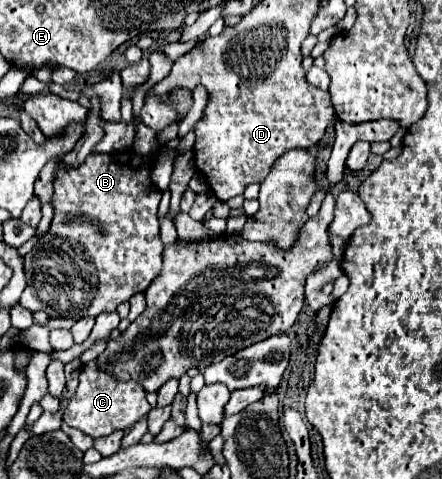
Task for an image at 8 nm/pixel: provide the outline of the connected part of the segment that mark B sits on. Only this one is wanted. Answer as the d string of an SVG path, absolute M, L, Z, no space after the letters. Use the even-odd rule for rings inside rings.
M131 149L127 151L121 151L121 153L99 153L99 155L89 155L85 159L85 163L79 167L79 169L71 169L71 171L65 171L65 169L57 169L55 171L55 181L53 181L53 187L55 187L55 195L53 195L53 201L51 205L55 207L55 217L53 217L53 223L51 223L51 229L47 235L43 235L39 239L39 243L25 255L25 279L27 279L27 287L19 299L19 305L29 309L31 313L35 311L45 311L49 317L57 319L57 317L69 317L73 321L79 321L83 317L97 317L99 313L105 313L105 311L115 311L119 303L125 303L129 301L135 293L141 293L149 287L149 283L159 275L159 269L161 269L161 251L163 251L163 241L159 237L159 219L157 219L157 207L159 207L159 201L161 201L161 191L153 185L151 181L151 159L147 157L139 157L137 153L133 153Z

